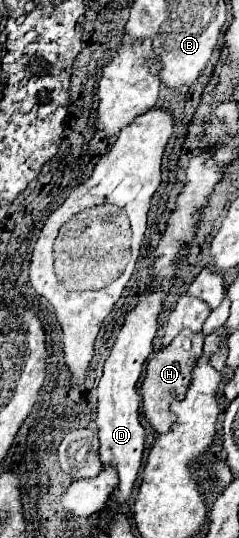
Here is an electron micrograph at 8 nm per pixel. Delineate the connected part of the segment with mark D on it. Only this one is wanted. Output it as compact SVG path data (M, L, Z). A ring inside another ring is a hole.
M165 279L161 293L147 291L139 297L139 305L127 315L127 319L125 319L125 323L119 331L119 337L117 337L111 353L109 353L109 359L105 361L103 377L101 377L99 387L97 387L99 401L97 401L97 419L95 419L95 423L99 427L101 463L115 467L117 473L119 473L119 487L107 503L109 509L115 509L119 503L129 499L135 477L137 477L137 471L143 463L145 429L139 421L141 395L137 391L137 383L139 383L139 377L143 373L143 363L151 355L151 341L157 333L157 317L163 309L163 299L169 293L169 287L171 287L171 281Z

